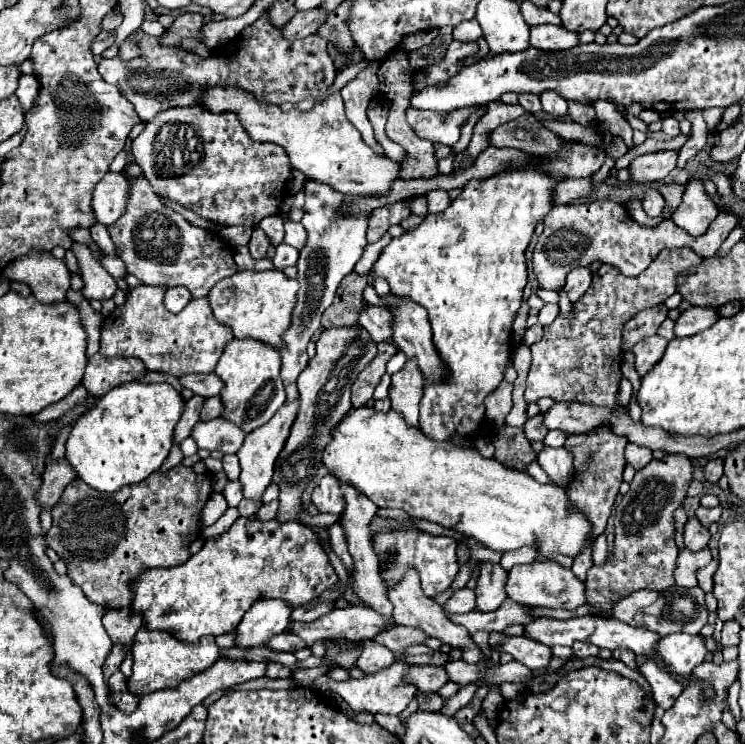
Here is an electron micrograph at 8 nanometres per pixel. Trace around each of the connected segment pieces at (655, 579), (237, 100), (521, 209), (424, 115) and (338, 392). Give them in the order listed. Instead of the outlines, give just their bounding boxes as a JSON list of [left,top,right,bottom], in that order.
[[585,454,693,618],[201,86,399,194],[373,166,559,442],[407,108,475,146],[273,324,377,522]]

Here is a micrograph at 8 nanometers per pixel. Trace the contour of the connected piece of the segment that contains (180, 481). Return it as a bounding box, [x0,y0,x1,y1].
[45,464,211,608]

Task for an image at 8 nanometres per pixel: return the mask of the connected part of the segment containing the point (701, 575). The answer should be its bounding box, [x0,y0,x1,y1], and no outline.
[696,559,719,592]

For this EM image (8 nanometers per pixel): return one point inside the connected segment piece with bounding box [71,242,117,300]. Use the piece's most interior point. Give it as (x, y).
(99, 285)

